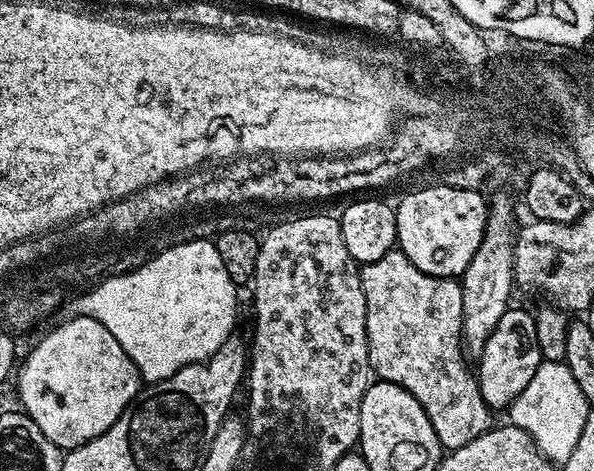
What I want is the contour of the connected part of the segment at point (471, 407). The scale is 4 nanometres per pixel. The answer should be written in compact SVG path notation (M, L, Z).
M400 248L389 250L379 256L379 260L364 263L359 271L367 304L365 327L370 371L382 382L407 388L407 392L411 392L411 396L423 404L423 412L427 412L427 420L431 420L431 428L435 428L435 436L439 436L446 451L462 448L475 440L490 428L491 411L477 387L474 371L465 367L467 358L461 344L463 292L460 281L457 278L436 278L427 272L419 272L419 268L407 260Z

